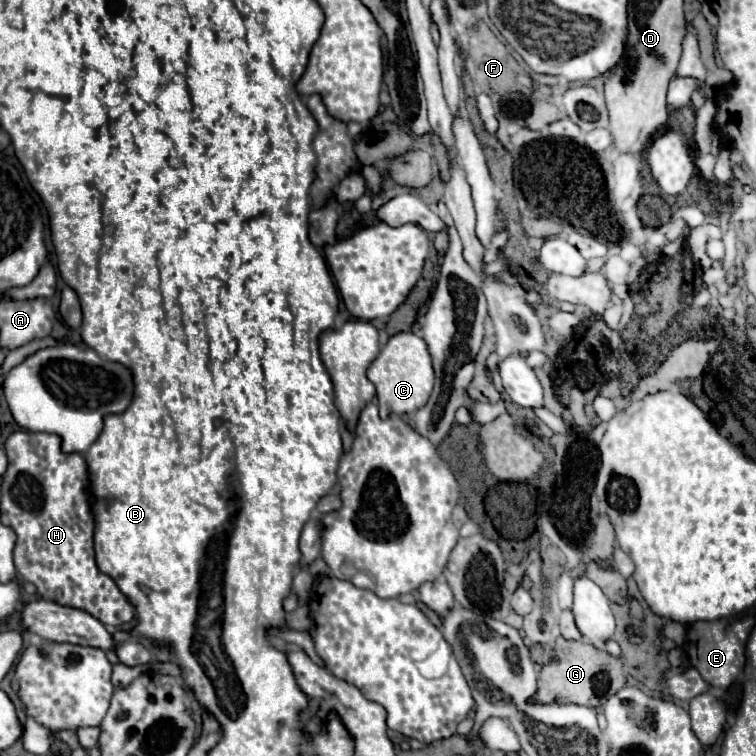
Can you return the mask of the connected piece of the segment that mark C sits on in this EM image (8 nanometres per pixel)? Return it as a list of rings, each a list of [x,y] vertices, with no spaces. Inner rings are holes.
[[[414,332],[394,334],[368,366],[368,380],[376,386],[378,408],[384,416],[388,416],[390,412],[398,416],[414,414],[428,402],[434,386],[434,368],[426,342]]]

